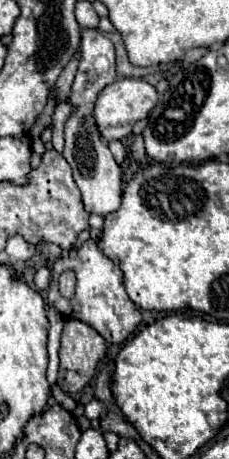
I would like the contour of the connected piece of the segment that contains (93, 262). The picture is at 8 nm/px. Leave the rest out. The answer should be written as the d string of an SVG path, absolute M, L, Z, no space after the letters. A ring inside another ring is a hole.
M85 241L79 249L77 249L77 257L59 257L53 263L53 271L51 271L51 285L49 285L49 293L47 293L49 303L59 311L61 317L65 319L79 319L85 321L87 325L91 325L105 341L125 341L139 325L141 321L141 311L139 307L135 307L123 287L123 273L121 269L109 259L105 257L95 241ZM63 269L73 269L77 275L77 287L75 287L75 295L71 299L65 299L59 295L59 287L57 287L57 279L61 275Z

